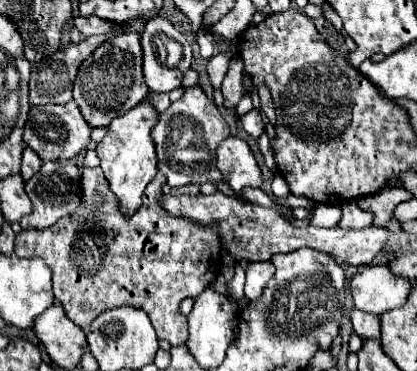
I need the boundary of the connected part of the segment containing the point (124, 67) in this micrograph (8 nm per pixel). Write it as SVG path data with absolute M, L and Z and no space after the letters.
M139 33L115 35L113 39L109 39L109 43L97 47L97 51L93 51L93 55L85 59L85 63L81 63L73 85L73 99L77 101L85 121L91 127L107 127L117 115L125 115L147 97L149 87L145 87L141 63L143 59Z

